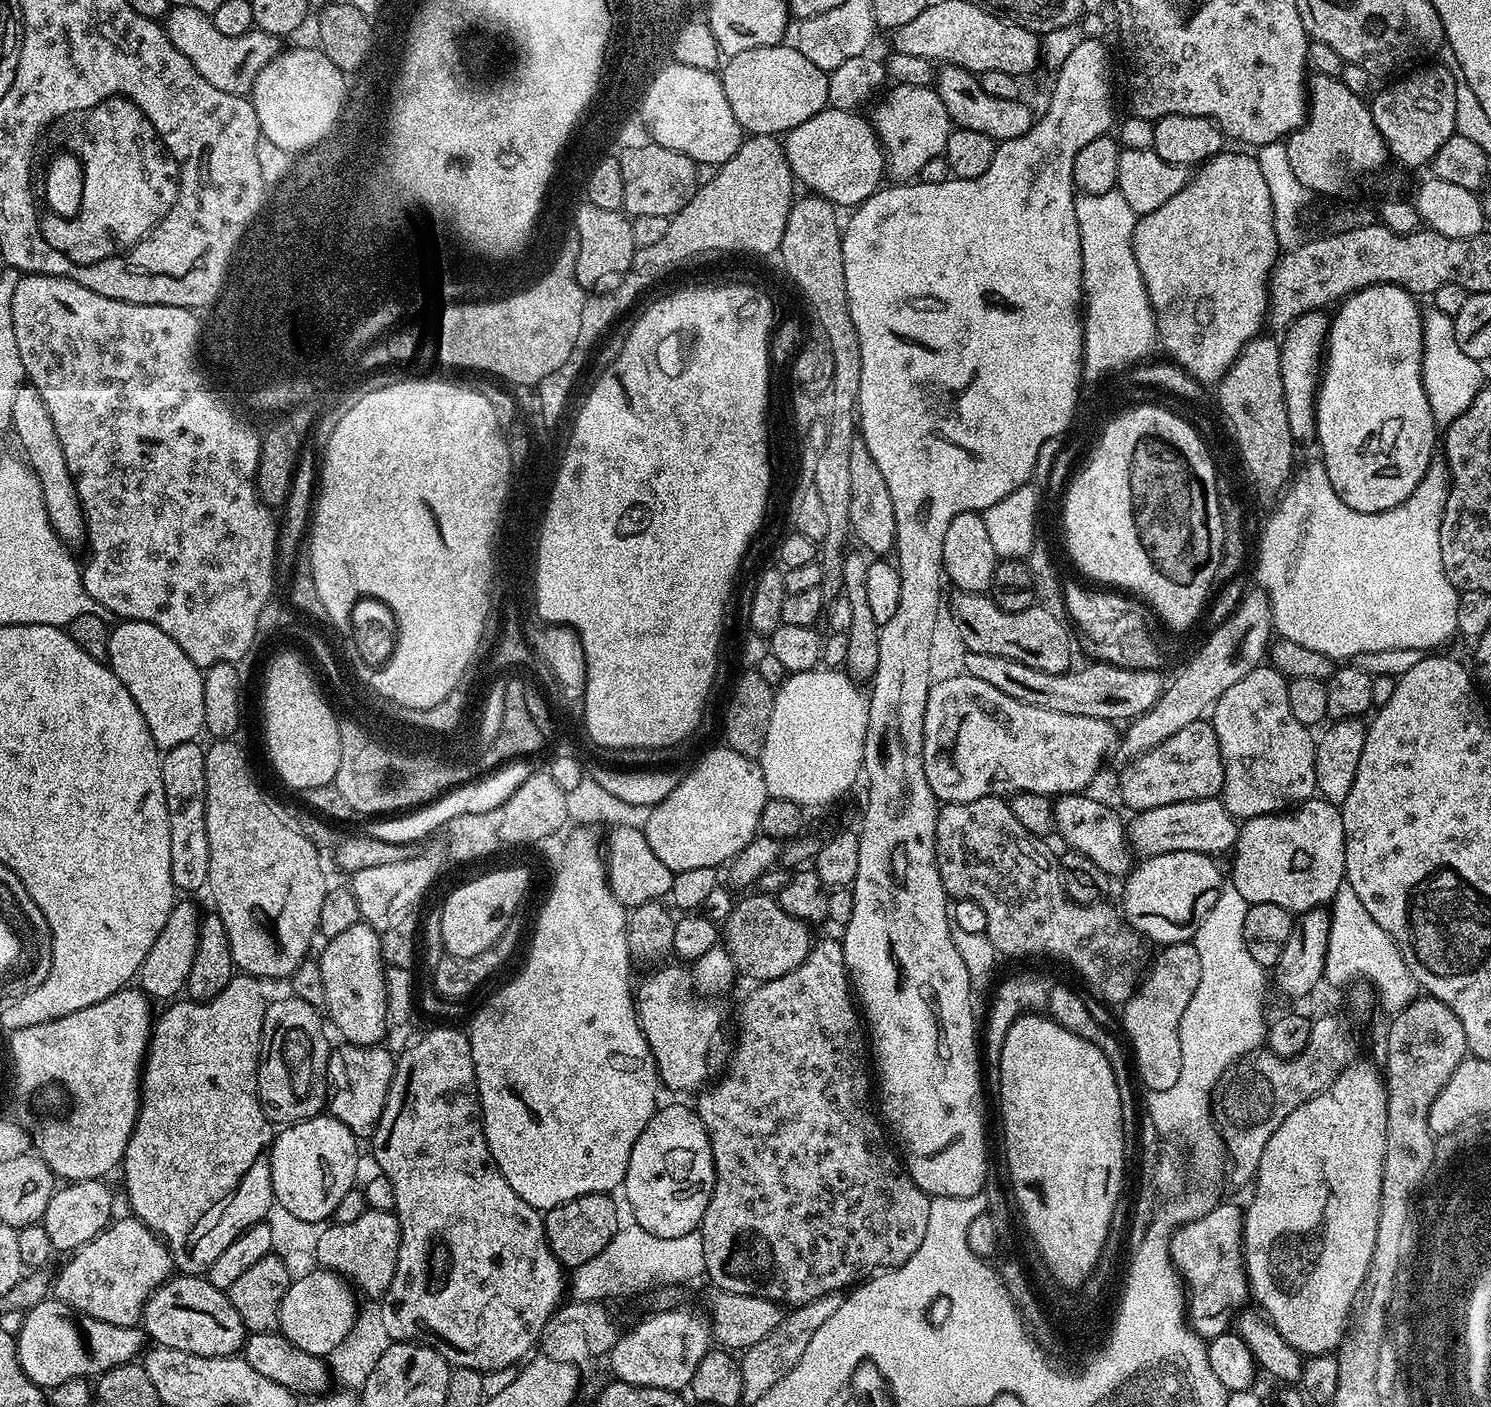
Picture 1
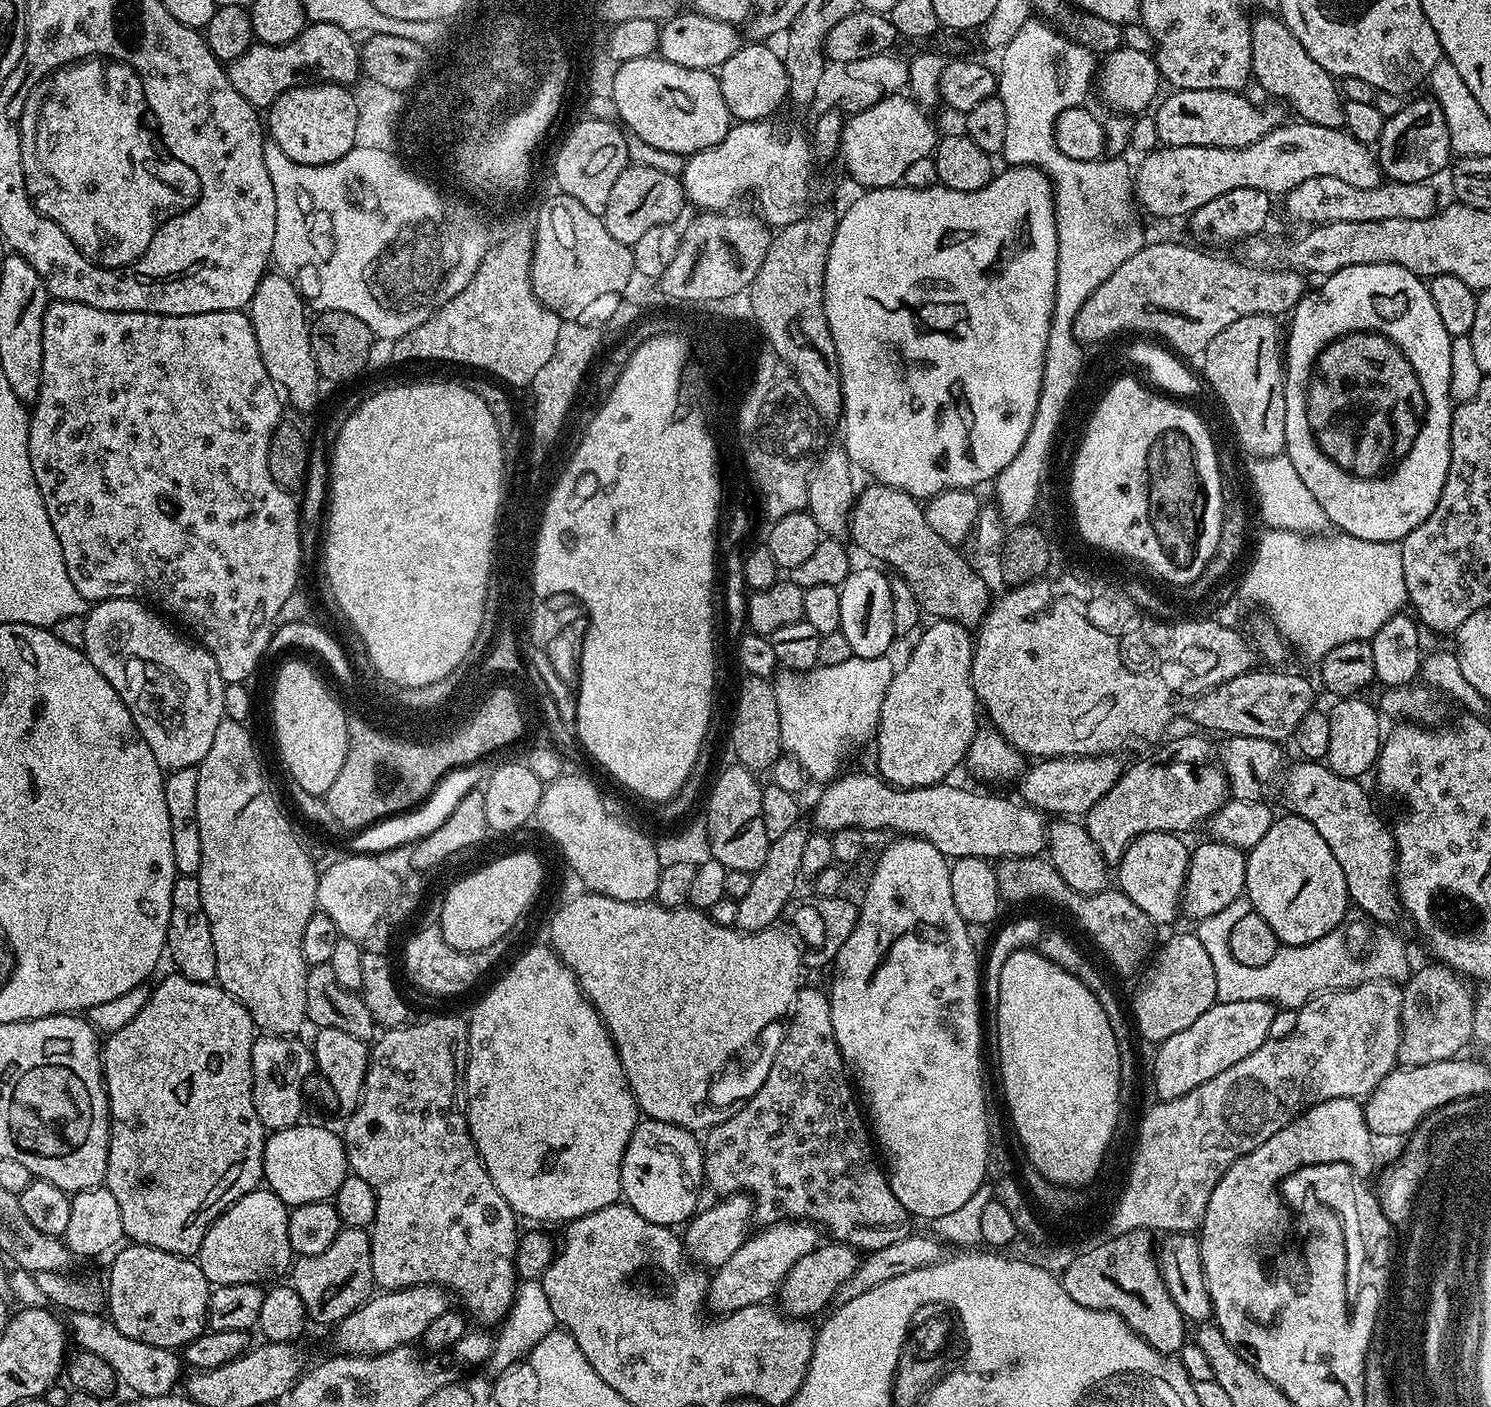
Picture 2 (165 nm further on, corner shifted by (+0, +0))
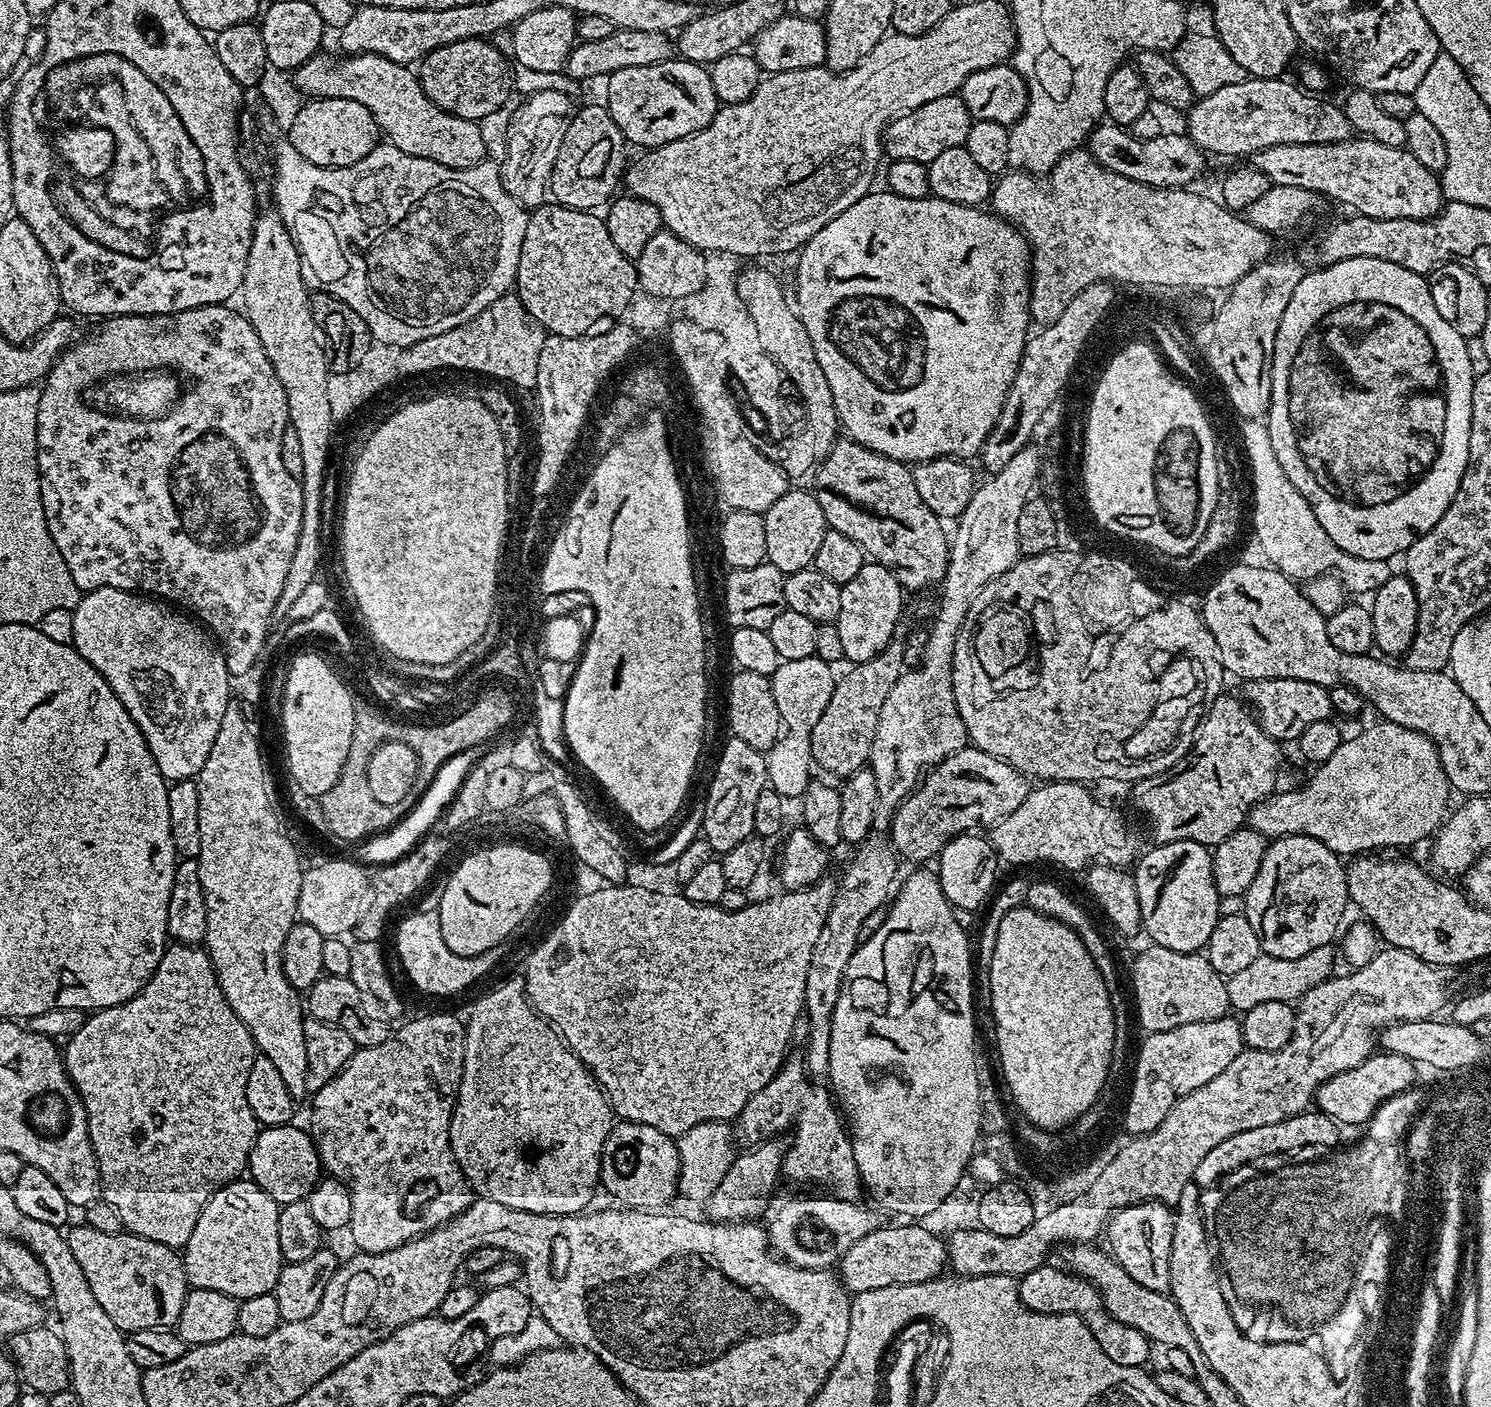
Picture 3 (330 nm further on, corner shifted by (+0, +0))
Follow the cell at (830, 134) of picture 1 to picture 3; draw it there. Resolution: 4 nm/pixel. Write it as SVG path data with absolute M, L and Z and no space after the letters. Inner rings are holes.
M959 94L946 98L934 98L934 102L926 102L905 116L898 116L887 128L884 129L884 142L882 145L885 153L889 152L892 160L909 160L929 164L942 150L963 148L966 134L970 134L972 125L970 110L962 102Z

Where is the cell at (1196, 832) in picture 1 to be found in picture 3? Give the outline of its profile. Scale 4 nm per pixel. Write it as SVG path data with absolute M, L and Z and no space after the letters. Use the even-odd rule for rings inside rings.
M1379 722L1373 728L1368 728L1365 732L1360 732L1356 737L1346 738L1338 746L1338 750L1334 750L1333 756L1325 764L1319 765L1315 769L1316 772L1309 778L1308 784L1301 786L1297 792L1283 792L1277 790L1271 796L1267 796L1264 800L1258 802L1248 811L1247 827L1253 828L1256 832L1260 832L1265 838L1279 838L1282 836L1309 836L1318 842L1322 842L1322 846L1326 846L1330 851L1335 852L1341 858L1356 858L1361 854L1372 854L1377 850L1375 848L1404 848L1407 844L1416 844L1419 840L1427 841L1439 829L1440 825L1446 819L1446 813L1449 811L1448 792L1450 793L1450 785L1446 774L1442 770L1442 762L1440 755L1435 746L1430 742L1430 738L1426 738L1422 734L1418 734L1414 730L1406 730L1406 726L1398 726L1397 724L1389 724L1387 722Z

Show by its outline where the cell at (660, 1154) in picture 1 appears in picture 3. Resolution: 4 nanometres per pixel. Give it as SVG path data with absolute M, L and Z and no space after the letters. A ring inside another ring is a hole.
M629 1120L613 1123L600 1159L603 1191L605 1188L610 1195L617 1196L621 1200L619 1203L629 1209L660 1210L678 1192L681 1180L680 1155L673 1137L662 1134L662 1130L654 1130L654 1126L635 1124Z

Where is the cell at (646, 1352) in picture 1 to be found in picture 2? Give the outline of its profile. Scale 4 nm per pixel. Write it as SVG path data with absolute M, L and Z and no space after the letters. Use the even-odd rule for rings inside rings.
M781 1220L779 1224L760 1231L764 1232L758 1233L757 1236L749 1235L744 1245L734 1254L730 1254L730 1258L721 1268L711 1273L706 1304L716 1311L713 1313L737 1312L751 1304L771 1301L768 1299L771 1296L773 1299L789 1270L803 1256L816 1251L821 1243L821 1233L811 1223L803 1220Z

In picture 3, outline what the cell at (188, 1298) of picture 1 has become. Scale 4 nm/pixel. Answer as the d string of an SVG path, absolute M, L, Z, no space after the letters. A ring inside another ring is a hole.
M80 1222L77 1228L71 1228L66 1232L70 1250L74 1250L74 1258L78 1258L78 1266L82 1266L82 1274L86 1274L86 1282L90 1282L94 1298L98 1298L102 1310L110 1314L110 1322L114 1322L116 1328L125 1334L134 1330L175 1329L178 1314L182 1314L182 1302L186 1302L190 1287L188 1275L184 1272L184 1261L177 1249L162 1246L162 1242L150 1242L150 1238L136 1236L127 1230L102 1234L102 1230L94 1230L87 1222Z

